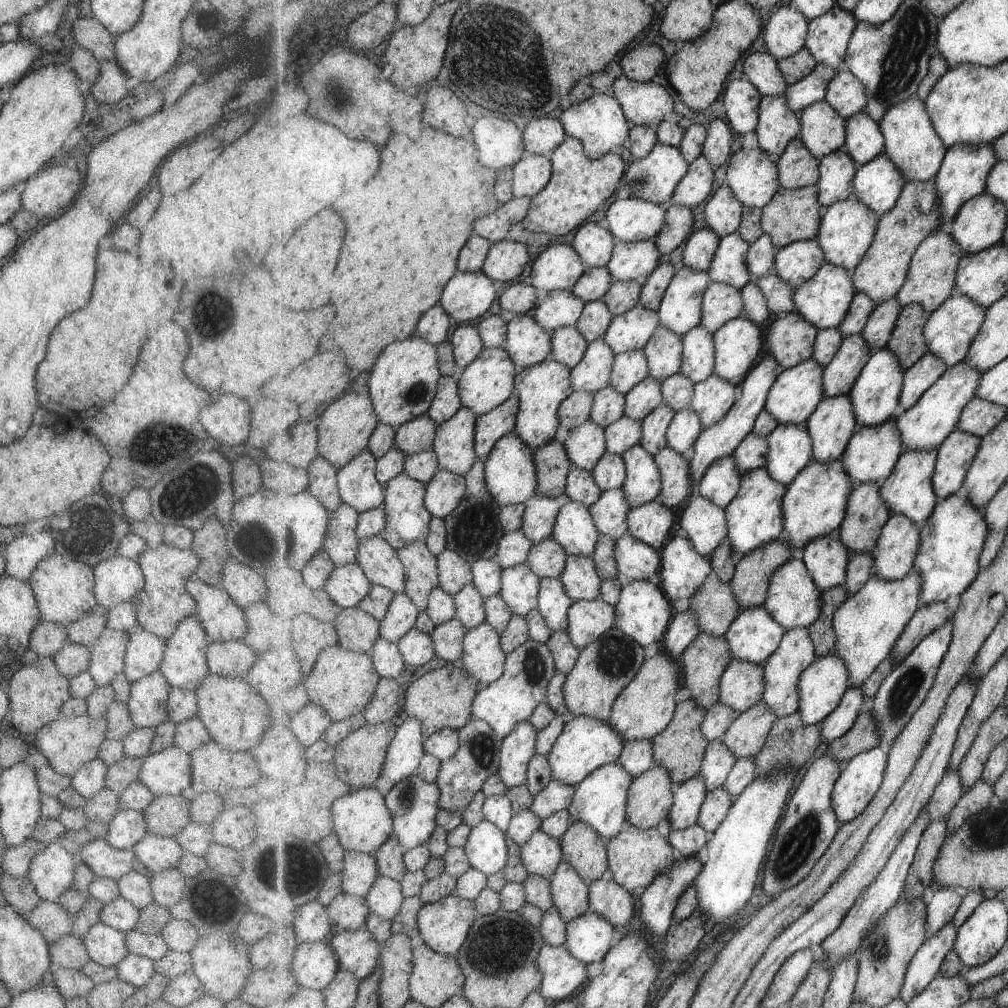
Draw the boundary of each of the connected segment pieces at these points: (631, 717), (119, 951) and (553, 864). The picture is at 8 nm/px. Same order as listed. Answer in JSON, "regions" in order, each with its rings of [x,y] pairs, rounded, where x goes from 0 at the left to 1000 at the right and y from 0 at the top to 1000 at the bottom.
{"regions":[[[[660,643],[640,654],[636,665],[616,686],[608,701],[606,712],[603,714],[619,730],[619,736],[650,732],[667,716],[673,701],[672,687],[678,682],[677,665]]],[[[96,914],[79,931],[90,953],[103,959],[113,959],[128,945],[122,924]]],[[[537,823],[518,838],[517,849],[527,868],[540,869],[547,874],[560,854],[560,843],[553,830]]]]}

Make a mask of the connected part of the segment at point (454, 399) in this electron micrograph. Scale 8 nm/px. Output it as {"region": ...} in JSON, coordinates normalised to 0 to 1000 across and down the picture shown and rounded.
{"region":[[[438,372],[434,393],[430,396],[425,412],[435,421],[441,421],[459,405],[454,382],[454,374]]]}

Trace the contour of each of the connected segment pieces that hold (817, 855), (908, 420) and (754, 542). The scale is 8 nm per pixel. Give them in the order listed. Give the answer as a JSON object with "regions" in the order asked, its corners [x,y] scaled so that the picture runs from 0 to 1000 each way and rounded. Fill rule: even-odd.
{"regions":[[[[821,746],[811,752],[800,764],[796,775],[784,792],[778,812],[768,829],[756,870],[757,883],[770,890],[790,880],[813,855],[832,825],[832,811],[826,804],[825,788],[840,756],[832,756]]],[[[951,360],[941,364],[906,405],[896,411],[891,410],[890,415],[886,416],[891,417],[891,424],[897,433],[897,446],[931,445],[950,425],[957,404],[969,395],[975,373],[976,369],[963,360]]],[[[761,463],[737,470],[734,490],[719,505],[722,516],[721,537],[715,539],[705,552],[708,565],[718,576],[725,576],[728,572],[733,553],[778,533],[778,492],[781,487],[782,483],[771,478]]]]}

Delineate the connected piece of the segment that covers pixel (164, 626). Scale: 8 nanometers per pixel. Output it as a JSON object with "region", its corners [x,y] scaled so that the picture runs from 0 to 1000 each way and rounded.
{"region":[[[124,529],[115,540],[115,550],[135,556],[143,573],[142,583],[129,595],[135,605],[135,617],[138,624],[149,627],[162,635],[174,625],[176,619],[183,613],[191,611],[194,599],[190,591],[184,585],[183,579],[196,561],[196,552],[188,545],[177,545],[160,538],[154,544],[145,544],[144,537],[134,529]]]}

